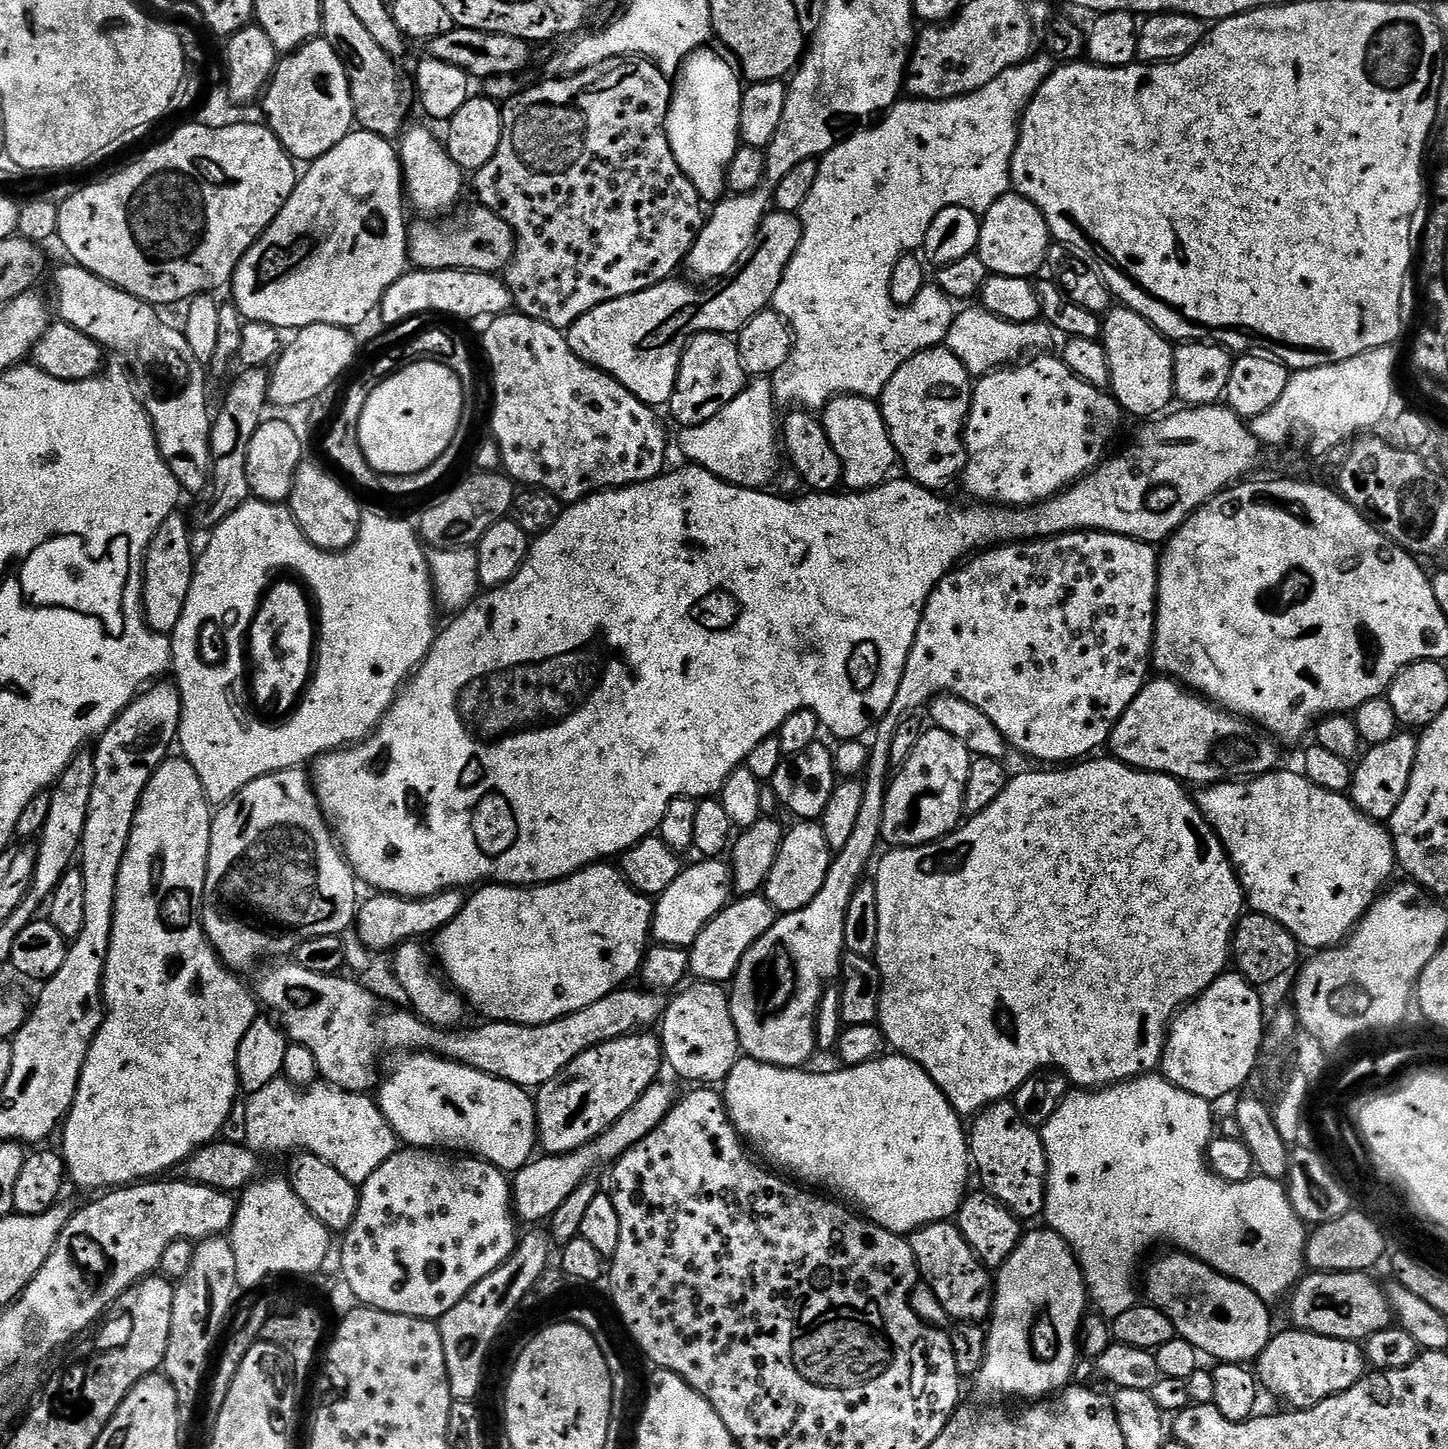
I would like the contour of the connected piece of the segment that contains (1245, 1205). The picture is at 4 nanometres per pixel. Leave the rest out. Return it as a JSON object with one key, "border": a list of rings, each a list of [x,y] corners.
{"border":[[[1145,1074],[1136,1076],[1133,1080],[1123,1080],[1121,1084],[1111,1084],[1108,1088],[1099,1090],[1072,1090],[1067,1098],[1054,1112],[1054,1118],[1046,1122],[1039,1129],[1040,1140],[1044,1143],[1044,1153],[1048,1159],[1048,1185],[1046,1186],[1046,1202],[1042,1213],[1051,1231],[1057,1232],[1069,1246],[1072,1253],[1080,1262],[1080,1269],[1084,1271],[1084,1284],[1088,1287],[1091,1303],[1096,1304],[1100,1312],[1105,1312],[1108,1318],[1115,1318],[1118,1314],[1126,1314],[1138,1302],[1136,1296],[1136,1271],[1145,1263],[1144,1255],[1155,1244],[1173,1244],[1173,1249],[1181,1253],[1194,1256],[1204,1264],[1208,1264],[1216,1272],[1237,1280],[1242,1286],[1254,1290],[1266,1302],[1280,1300],[1289,1295],[1295,1289],[1298,1281],[1306,1272],[1306,1253],[1308,1250],[1309,1229],[1306,1227],[1300,1215],[1294,1210],[1294,1206],[1288,1197],[1288,1189],[1279,1180],[1271,1180],[1259,1174],[1253,1175],[1246,1182],[1226,1182],[1218,1174],[1214,1174],[1208,1166],[1208,1143],[1214,1139],[1214,1120],[1212,1124],[1213,1105],[1209,1101],[1198,1098],[1194,1094],[1186,1094],[1178,1086],[1174,1086],[1165,1080],[1160,1074]]]}

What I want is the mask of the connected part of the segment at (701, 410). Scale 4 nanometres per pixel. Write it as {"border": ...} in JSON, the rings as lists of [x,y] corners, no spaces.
{"border":[[[703,332],[692,338],[678,366],[678,378],[674,382],[674,394],[668,401],[667,411],[672,411],[681,429],[702,426],[718,410],[730,406],[738,394],[742,394],[746,373],[738,354],[736,340],[722,332]]]}

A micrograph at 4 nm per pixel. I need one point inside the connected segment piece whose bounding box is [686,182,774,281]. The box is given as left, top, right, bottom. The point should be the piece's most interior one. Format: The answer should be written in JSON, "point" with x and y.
{"point":[729,234]}

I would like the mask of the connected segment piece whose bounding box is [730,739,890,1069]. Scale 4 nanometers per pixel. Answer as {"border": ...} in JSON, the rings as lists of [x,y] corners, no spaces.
{"border":[[[887,739],[880,740],[875,745],[871,745],[868,754],[868,766],[866,769],[866,787],[864,789],[864,797],[862,798],[862,810],[858,813],[858,822],[854,826],[854,830],[850,834],[849,841],[846,842],[846,846],[841,852],[835,853],[830,870],[826,874],[826,882],[822,886],[822,890],[818,894],[818,898],[814,898],[814,902],[810,902],[810,906],[806,906],[802,910],[797,912],[783,913],[774,922],[774,926],[770,926],[770,930],[766,930],[766,934],[762,934],[762,938],[758,938],[758,942],[754,942],[754,946],[750,946],[750,950],[746,952],[746,958],[742,958],[742,962],[738,966],[736,975],[730,984],[730,1003],[732,1005],[732,1017],[734,1018],[734,1026],[736,1027],[736,1033],[740,1039],[740,1046],[745,1057],[760,1060],[764,1064],[773,1064],[779,1068],[799,1068],[803,1069],[804,1064],[812,1055],[817,1055],[818,1049],[816,1044],[816,1020],[817,1012],[821,1008],[821,1000],[824,996],[825,989],[829,987],[840,975],[840,960],[845,954],[844,936],[843,931],[846,927],[846,912],[850,908],[850,900],[855,894],[855,890],[862,881],[865,879],[864,871],[869,868],[873,863],[872,851],[876,848],[876,843],[879,845],[882,840],[882,818],[884,817],[884,793],[886,791],[886,781],[890,776],[890,765],[888,763],[888,746],[889,741]]]}

